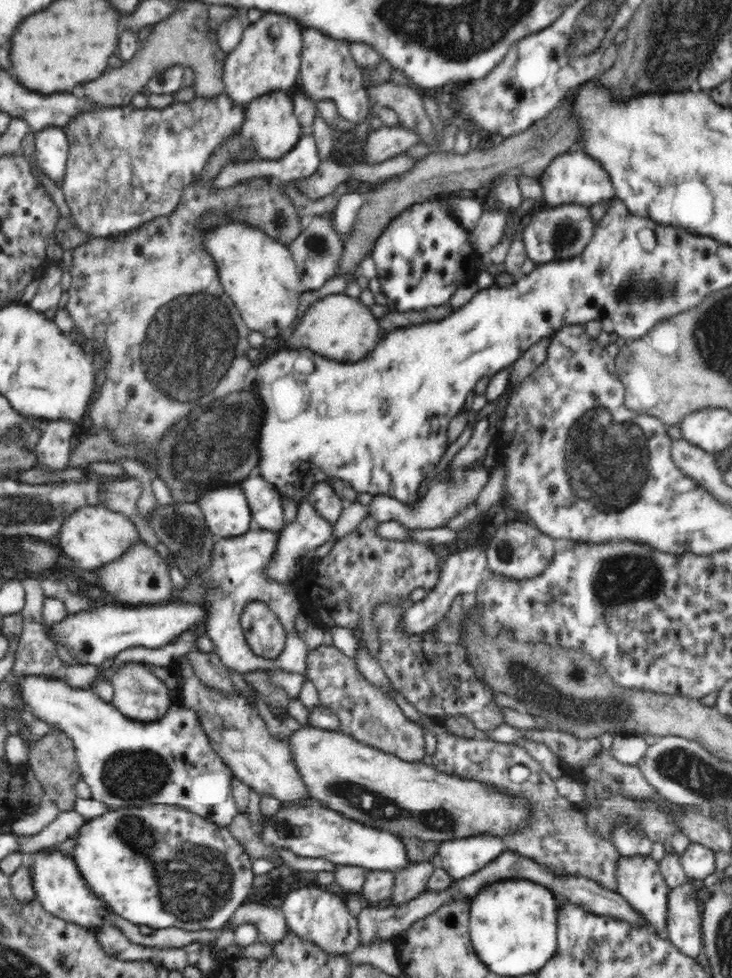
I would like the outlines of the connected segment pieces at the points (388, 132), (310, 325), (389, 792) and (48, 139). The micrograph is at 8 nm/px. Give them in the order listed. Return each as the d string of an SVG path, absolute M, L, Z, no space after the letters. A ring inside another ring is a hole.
M380 128L372 131L363 148L362 158L368 165L381 164L399 156L418 142L411 130L404 128Z
M346 293L329 294L312 302L302 312L302 318L285 342L289 350L310 349L323 357L344 363L358 362L384 337L385 331L380 329L378 319L370 311L370 307L362 304L357 298Z
M303 726L287 738L298 774L308 789L311 798L319 800L330 810L342 813L345 817L361 822L366 826L391 832L395 835L415 836L422 841L438 844L471 835L504 836L522 830L528 824L530 807L528 800L510 797L494 785L444 773L434 765L423 762L408 762L380 749L366 746L342 731L330 731L317 727Z
M48 126L40 132L33 132L37 166L55 184L59 184L66 174L69 161L69 141L62 127Z

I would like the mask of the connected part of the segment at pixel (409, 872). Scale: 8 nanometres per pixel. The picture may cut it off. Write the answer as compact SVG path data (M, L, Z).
M438 858L427 860L422 863L411 863L409 866L398 870L395 873L394 886L389 902L394 906L402 906L428 890L427 883L436 865L439 865Z

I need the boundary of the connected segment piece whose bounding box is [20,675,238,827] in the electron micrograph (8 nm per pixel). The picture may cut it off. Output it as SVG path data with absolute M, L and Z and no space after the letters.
M28 675L20 682L20 690L24 702L40 720L58 724L58 728L74 743L79 772L92 790L92 799L104 802L112 809L151 804L176 805L225 827L237 816L238 809L231 793L234 776L230 767L212 749L194 710L188 710L177 699L164 718L143 724L121 714L113 702L106 703L100 699L93 688L75 689L64 684L64 679L46 680L42 675Z

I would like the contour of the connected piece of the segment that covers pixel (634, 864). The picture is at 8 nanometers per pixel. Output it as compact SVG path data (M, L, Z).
M622 856L615 868L617 892L620 893L626 902L640 915L645 916L649 928L659 936L665 937L666 926L666 906L668 904L669 888L659 869L659 862L653 860L651 856Z

